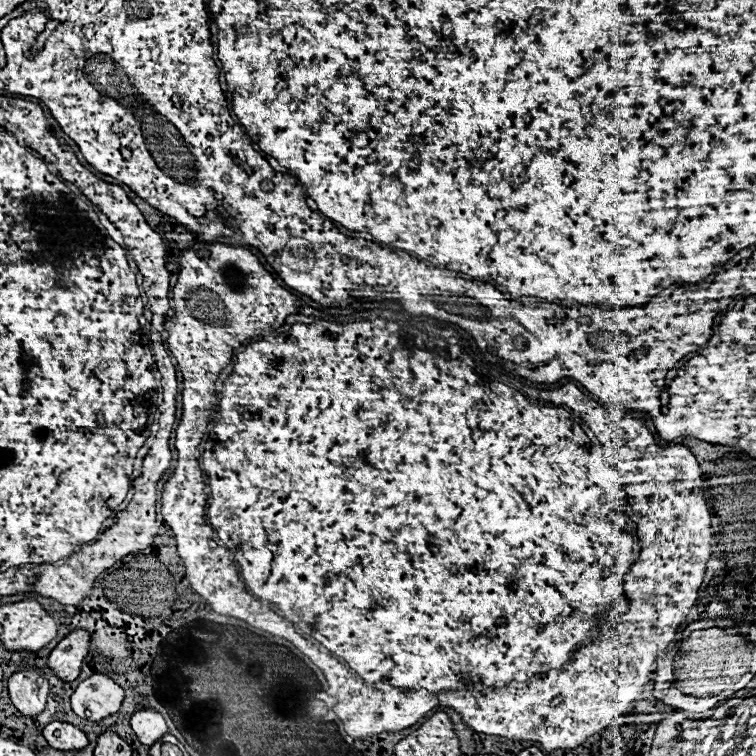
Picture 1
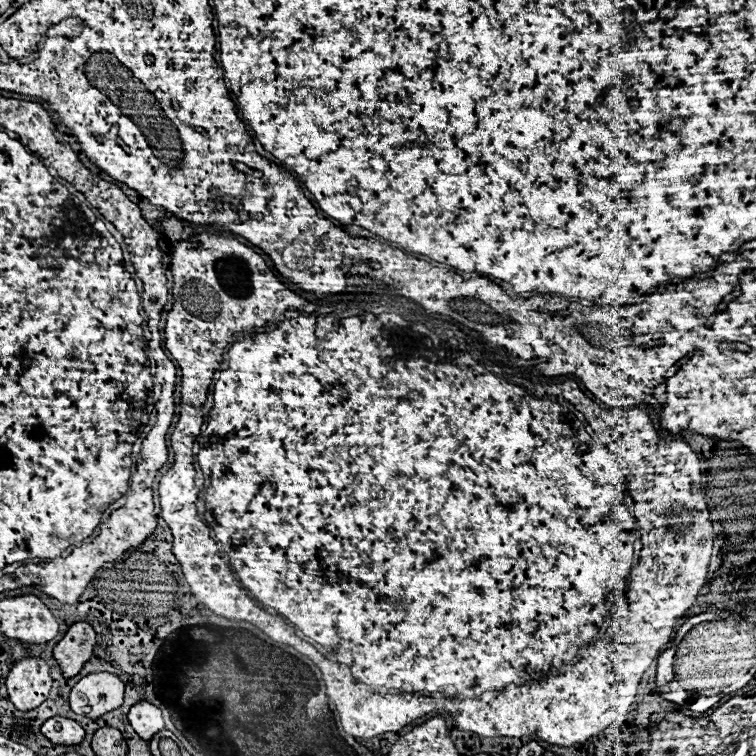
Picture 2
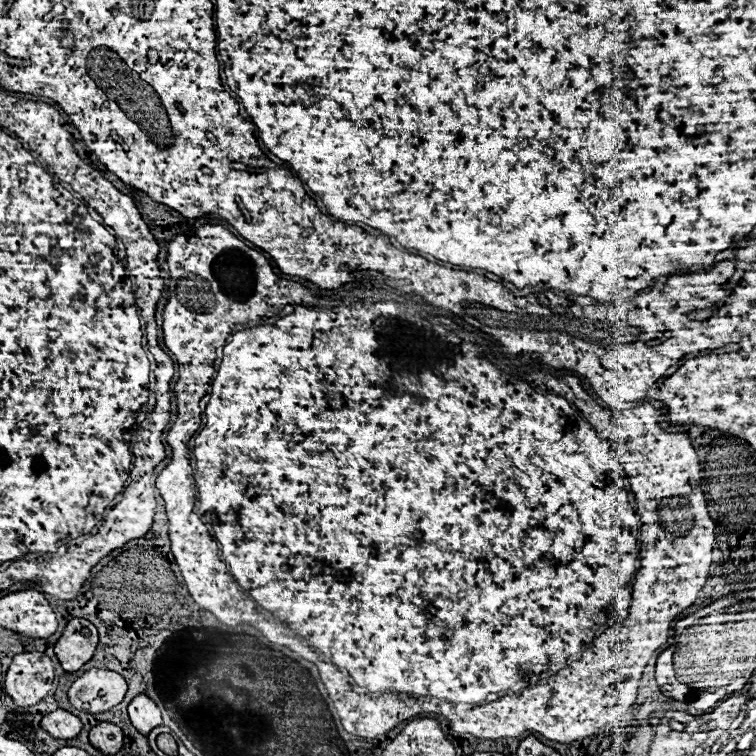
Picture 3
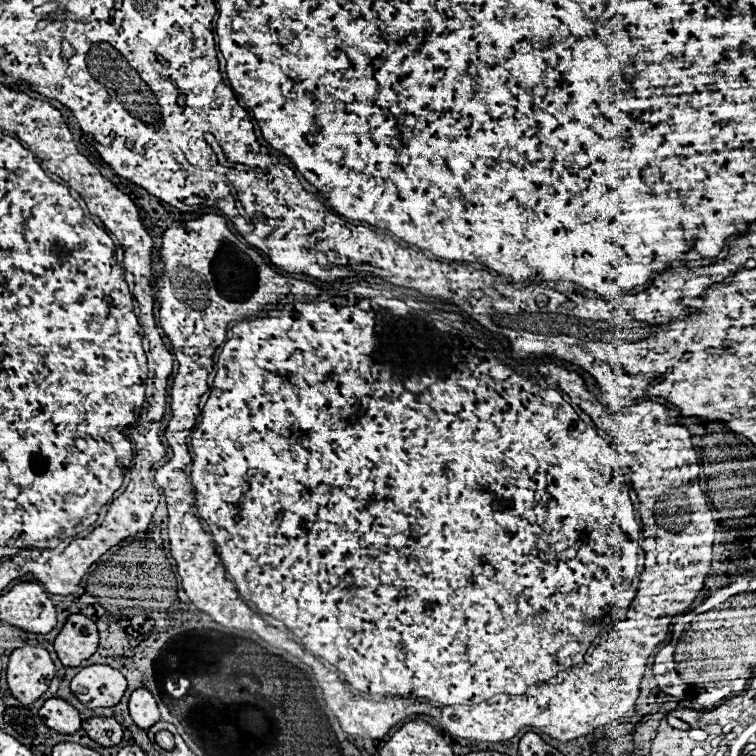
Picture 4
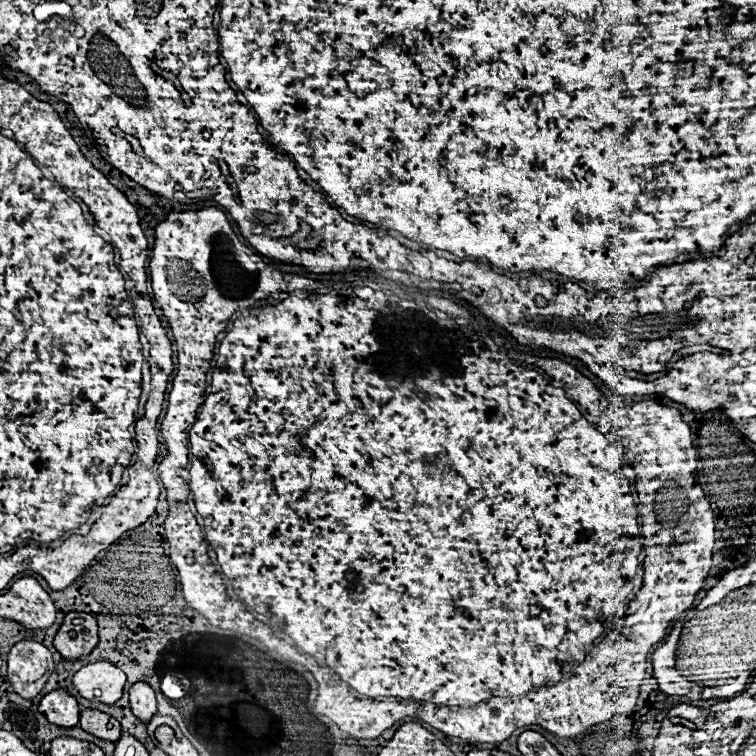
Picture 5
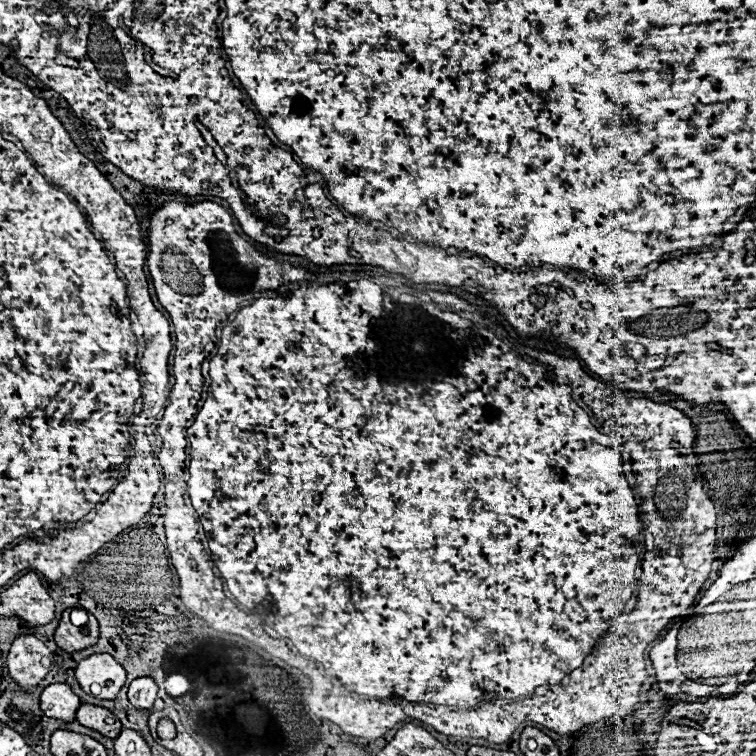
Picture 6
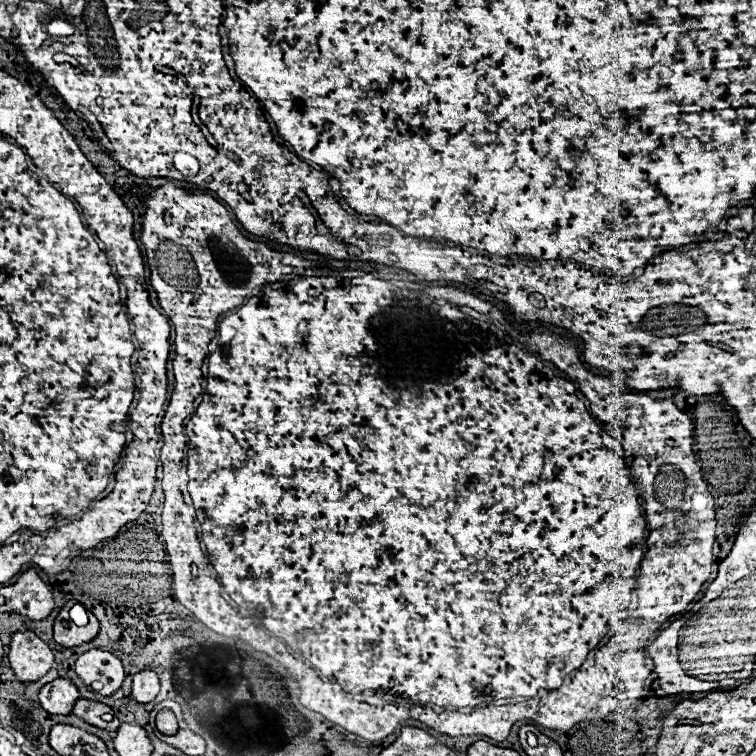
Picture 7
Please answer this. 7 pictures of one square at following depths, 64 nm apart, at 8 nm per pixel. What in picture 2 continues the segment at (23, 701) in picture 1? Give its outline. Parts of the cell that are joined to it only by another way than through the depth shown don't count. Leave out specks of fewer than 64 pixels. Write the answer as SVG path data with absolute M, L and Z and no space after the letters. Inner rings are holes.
M24 658L18 660L6 678L8 698L12 704L22 710L36 710L50 692L50 664L40 658Z

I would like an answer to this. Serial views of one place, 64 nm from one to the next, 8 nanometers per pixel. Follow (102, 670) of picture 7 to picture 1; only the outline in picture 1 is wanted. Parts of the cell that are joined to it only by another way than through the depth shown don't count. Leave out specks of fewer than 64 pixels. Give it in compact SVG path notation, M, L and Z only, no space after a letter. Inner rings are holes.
M94 674L78 684L70 702L74 714L88 722L100 722L120 710L124 690L108 676Z

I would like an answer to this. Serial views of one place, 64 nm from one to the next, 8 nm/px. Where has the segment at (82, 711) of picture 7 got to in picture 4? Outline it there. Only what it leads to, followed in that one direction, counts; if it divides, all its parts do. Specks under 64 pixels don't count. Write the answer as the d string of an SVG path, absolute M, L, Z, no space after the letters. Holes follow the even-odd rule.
M94 716L82 724L82 728L88 732L88 736L98 742L100 746L112 748L122 742L122 726L114 718L102 718Z

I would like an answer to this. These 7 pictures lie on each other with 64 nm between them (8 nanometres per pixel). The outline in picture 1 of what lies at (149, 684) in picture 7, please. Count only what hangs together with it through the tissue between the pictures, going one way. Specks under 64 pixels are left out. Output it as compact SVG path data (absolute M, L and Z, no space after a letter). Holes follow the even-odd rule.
M138 710L132 718L130 718L130 726L136 734L136 738L144 744L144 746L152 746L154 742L162 740L162 736L168 732L168 726L162 718L162 714L154 712L154 710Z

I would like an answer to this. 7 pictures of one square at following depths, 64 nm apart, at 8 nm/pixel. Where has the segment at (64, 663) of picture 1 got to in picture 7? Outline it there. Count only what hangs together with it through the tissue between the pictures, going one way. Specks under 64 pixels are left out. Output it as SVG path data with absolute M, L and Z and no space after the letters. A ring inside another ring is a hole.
M68 602L58 618L56 618L56 624L54 624L54 640L58 644L62 644L64 648L74 648L74 646L82 646L90 640L94 640L98 636L98 620L94 614L90 614L90 622L84 626L84 628L78 628L76 624L70 622L70 616L68 616L68 610L72 608L74 602Z

